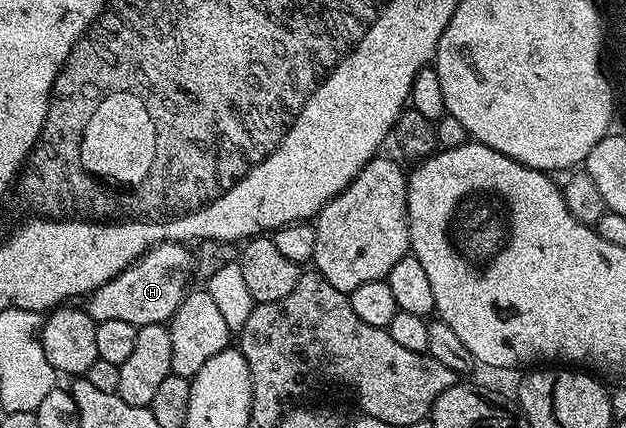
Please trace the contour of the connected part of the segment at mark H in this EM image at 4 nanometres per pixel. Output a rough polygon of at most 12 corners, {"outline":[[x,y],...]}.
{"outline":[[148,249],[90,293],[97,323],[170,322],[189,292],[193,253]]}

